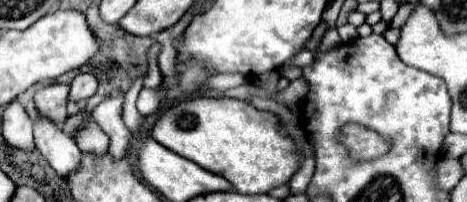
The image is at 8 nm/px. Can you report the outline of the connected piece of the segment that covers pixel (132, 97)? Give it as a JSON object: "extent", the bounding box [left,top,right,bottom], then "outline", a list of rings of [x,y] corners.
{"extent":[123,77,145,135],"outline":[[[139,77],[131,89],[125,93],[125,103],[123,103],[123,123],[131,129],[133,135],[137,135],[141,131],[141,127],[145,125],[145,117],[139,115],[137,107],[135,107],[135,101],[137,101],[137,95],[143,87],[143,77]]]}

